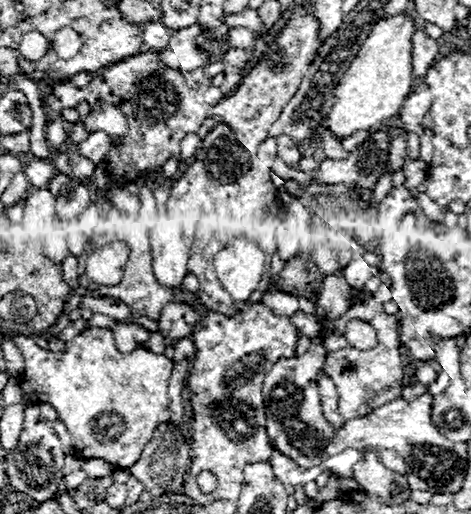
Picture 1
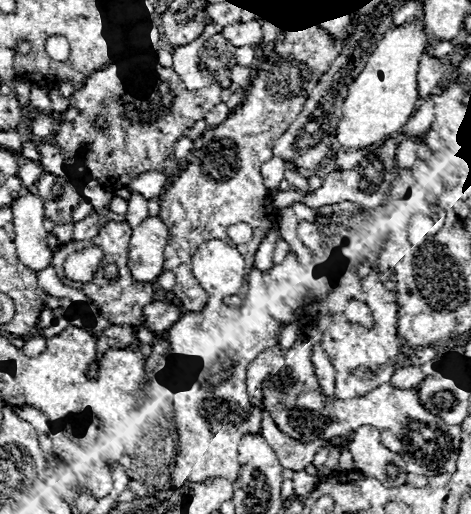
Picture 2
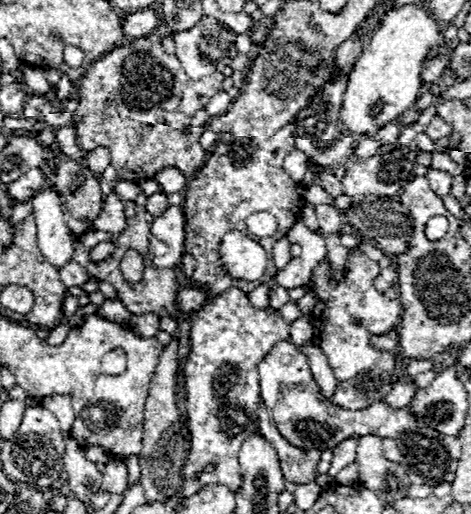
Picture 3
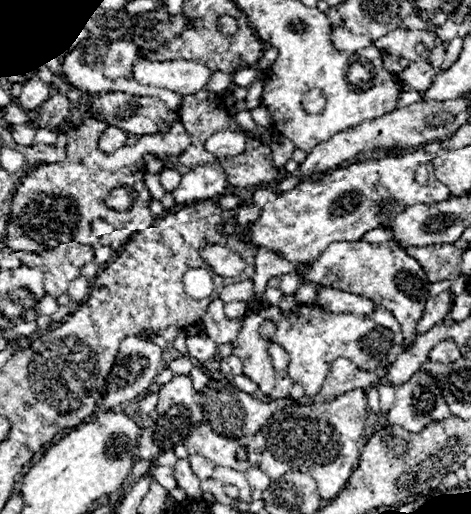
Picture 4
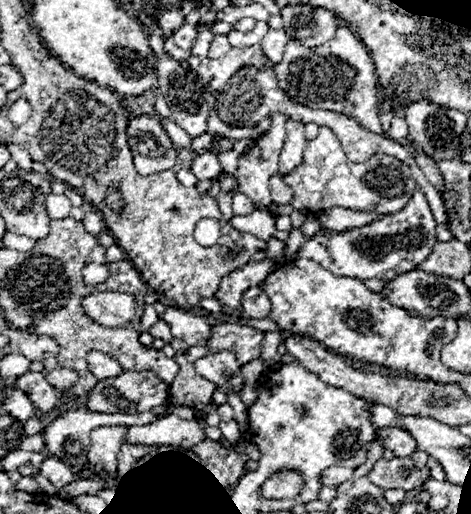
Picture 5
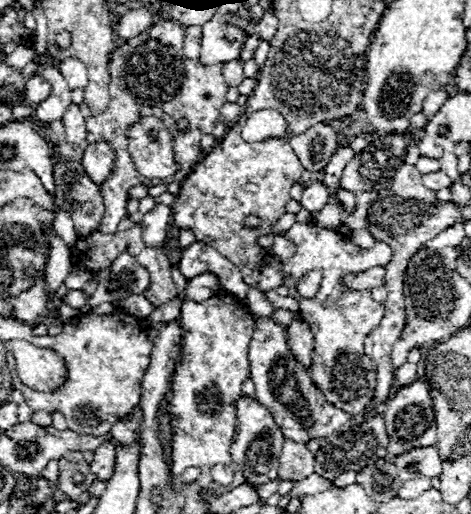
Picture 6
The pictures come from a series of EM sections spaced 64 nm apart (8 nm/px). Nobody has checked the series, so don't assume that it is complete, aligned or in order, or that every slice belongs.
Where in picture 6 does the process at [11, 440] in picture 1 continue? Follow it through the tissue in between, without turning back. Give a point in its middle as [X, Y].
[7, 416]

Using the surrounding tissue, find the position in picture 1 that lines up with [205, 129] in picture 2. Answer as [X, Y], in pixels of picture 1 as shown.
[215, 127]

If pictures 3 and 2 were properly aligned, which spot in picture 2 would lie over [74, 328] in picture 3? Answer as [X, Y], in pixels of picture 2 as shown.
[54, 337]

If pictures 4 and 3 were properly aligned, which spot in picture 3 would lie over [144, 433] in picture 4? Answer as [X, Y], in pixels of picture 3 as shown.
[374, 133]

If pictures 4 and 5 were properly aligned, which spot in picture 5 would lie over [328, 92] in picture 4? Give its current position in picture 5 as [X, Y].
[315, 424]

